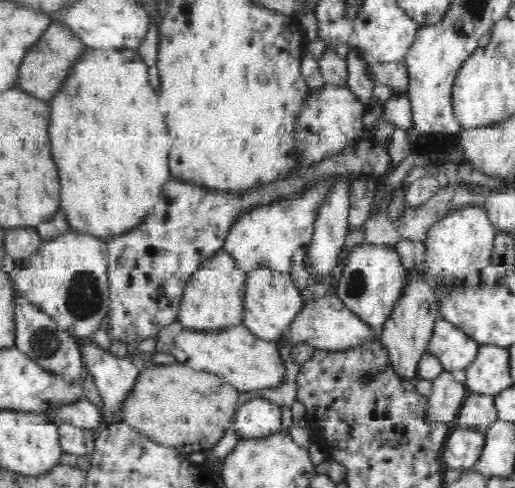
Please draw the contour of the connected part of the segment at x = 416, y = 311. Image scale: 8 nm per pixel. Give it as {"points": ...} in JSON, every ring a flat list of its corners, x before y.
{"points":[[410,271,410,282,404,290,404,296,395,304,392,316,380,327,380,342,388,352,388,362,401,380,418,380,419,362,427,351,432,338,435,322,440,318,439,303,433,287,433,281,427,274]]}

